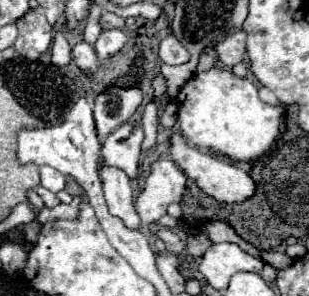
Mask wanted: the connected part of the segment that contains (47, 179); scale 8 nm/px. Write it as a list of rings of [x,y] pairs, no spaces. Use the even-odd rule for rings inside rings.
[[[45,165],[45,167],[41,167],[41,185],[45,189],[57,193],[57,191],[61,191],[65,187],[65,177],[57,169]]]

